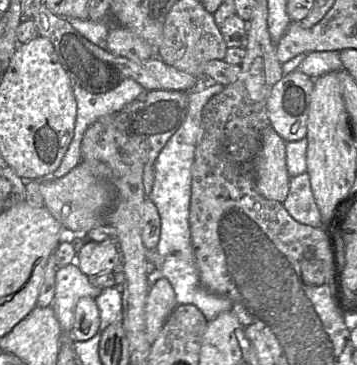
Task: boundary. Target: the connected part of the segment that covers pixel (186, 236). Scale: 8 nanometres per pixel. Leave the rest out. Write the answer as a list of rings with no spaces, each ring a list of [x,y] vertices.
[[[216,83],[201,91],[188,91],[188,110],[186,118],[177,131],[170,137],[160,151],[154,165],[154,183],[148,198],[156,206],[160,221],[161,232],[156,250],[164,258],[160,269],[147,275],[150,285],[160,278],[166,278],[172,285],[177,304],[193,304],[212,321],[219,314],[231,311],[233,302],[224,296],[217,295],[203,287],[199,280],[199,271],[192,246],[189,207],[191,200],[191,168],[194,162],[195,146],[200,132],[202,110],[208,100],[220,93],[224,86]]]

